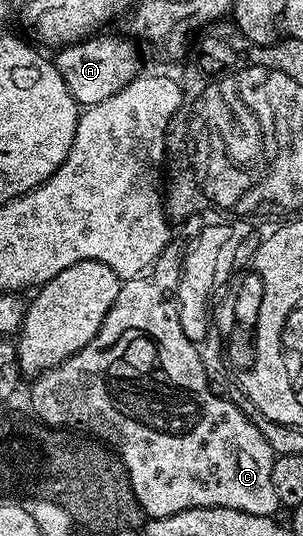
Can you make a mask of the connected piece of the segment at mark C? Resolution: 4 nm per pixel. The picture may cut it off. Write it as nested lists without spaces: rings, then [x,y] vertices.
[[[160,266],[153,267],[150,275],[156,280],[147,280],[147,275],[144,274],[125,279],[114,298],[114,306],[110,306],[98,334],[94,334],[94,338],[89,344],[82,346],[82,350],[78,350],[74,356],[63,360],[57,368],[40,373],[31,381],[33,408],[31,411],[34,413],[35,419],[39,420],[41,424],[51,424],[54,428],[83,430],[85,433],[99,438],[105,445],[111,446],[126,466],[136,501],[144,509],[145,517],[161,520],[191,508],[229,508],[230,510],[242,510],[246,514],[254,514],[255,516],[275,517],[276,511],[281,511],[282,505],[278,494],[274,494],[274,482],[272,481],[274,453],[270,442],[266,442],[258,425],[253,423],[253,420],[237,404],[233,403],[231,399],[225,398],[223,400],[222,397],[215,396],[208,389],[207,375],[196,376],[196,370],[198,371],[197,345],[182,334],[182,322],[178,318],[178,310],[176,309],[178,300],[173,289],[178,283],[177,277],[175,275],[164,276]]]

